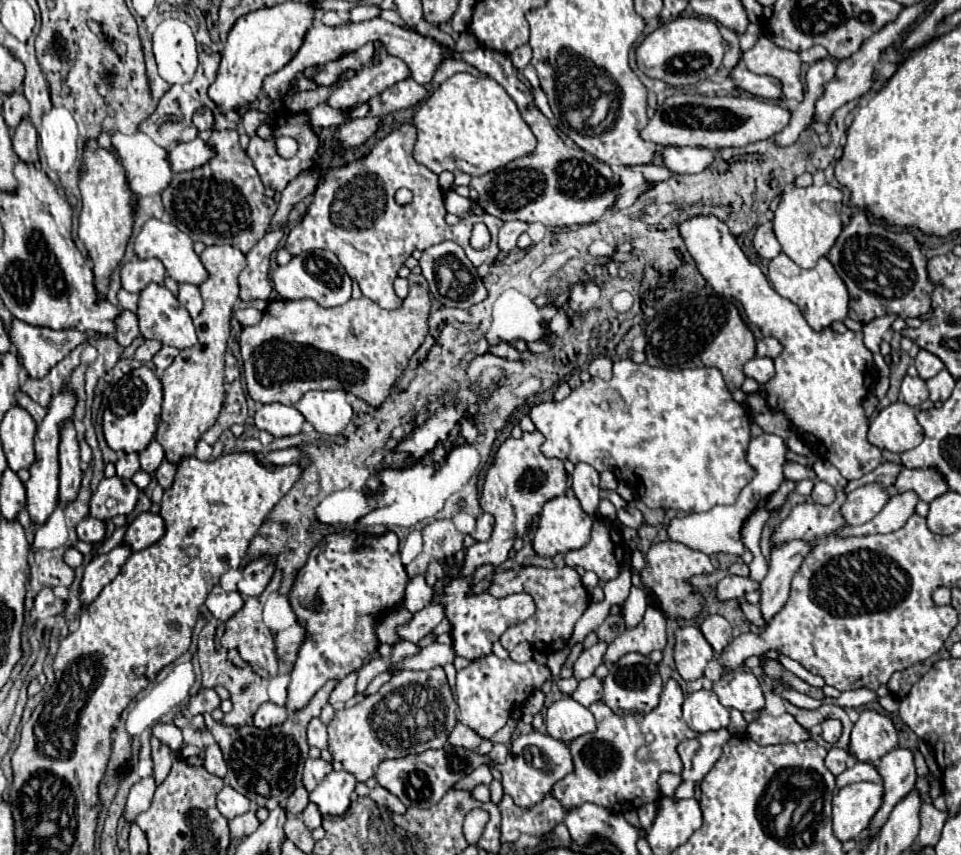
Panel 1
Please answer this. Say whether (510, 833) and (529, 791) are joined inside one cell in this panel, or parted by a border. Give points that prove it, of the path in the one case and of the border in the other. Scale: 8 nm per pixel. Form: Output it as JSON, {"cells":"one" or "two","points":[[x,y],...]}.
{"cells":"two","points":[[505,795],[511,796],[512,800],[520,808],[531,808],[534,804],[541,802],[548,792],[551,792]]}

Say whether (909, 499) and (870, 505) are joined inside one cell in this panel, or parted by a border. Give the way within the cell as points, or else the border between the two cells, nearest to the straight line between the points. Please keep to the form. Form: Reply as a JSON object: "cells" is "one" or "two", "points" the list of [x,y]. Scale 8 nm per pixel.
{"cells":"two","points":[[845,525],[859,526],[872,520],[884,508],[892,493]]}

